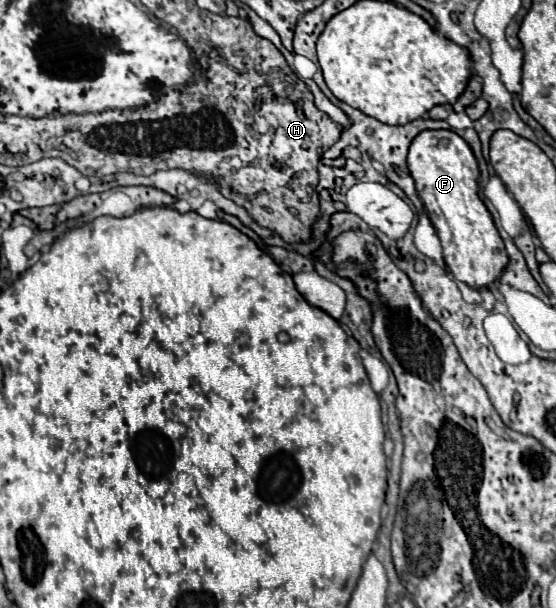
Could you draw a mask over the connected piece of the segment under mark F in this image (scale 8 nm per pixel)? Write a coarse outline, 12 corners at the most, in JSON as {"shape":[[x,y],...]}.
{"shape":[[454,130],[408,152],[456,280],[490,288],[508,264]]}

